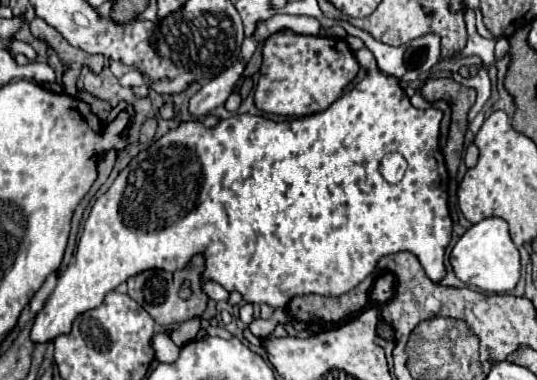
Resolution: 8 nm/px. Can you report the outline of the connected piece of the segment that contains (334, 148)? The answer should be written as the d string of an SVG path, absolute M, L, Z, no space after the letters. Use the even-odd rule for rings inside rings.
M366 48L356 50L354 56L356 56L358 64L366 70L366 78L362 82L358 82L350 92L346 92L340 100L336 100L322 114L312 114L312 116L284 120L284 122L274 122L270 118L252 116L252 114L234 114L226 120L220 120L214 128L206 128L198 120L188 120L188 122L180 122L180 126L176 126L174 130L164 134L160 140L152 142L136 158L132 158L132 162L118 174L118 178L114 180L110 190L94 202L90 216L84 224L78 248L76 248L74 266L68 266L64 270L64 274L58 278L58 284L56 284L52 296L46 300L46 306L36 314L36 322L34 322L30 338L38 344L38 342L48 342L48 340L56 338L58 334L68 332L72 326L72 320L78 314L100 306L104 296L110 290L114 290L120 282L126 282L130 276L136 276L136 274L140 274L144 270L152 270L152 268L166 270L166 272L190 268L190 260L196 254L202 254L204 262L206 262L206 268L202 272L204 280L214 280L228 292L232 292L232 290L240 292L244 302L250 302L250 304L264 302L272 308L284 308L292 296L306 296L306 294L340 296L340 294L352 290L354 286L358 286L368 274L372 274L376 268L376 262L382 256L396 254L402 250L418 256L428 278L434 282L440 282L440 278L444 276L444 250L450 244L450 234L452 234L452 220L450 220L450 212L448 212L448 192L446 192L448 190L448 172L446 172L444 156L440 152L440 144L436 138L440 132L438 128L440 128L442 112L436 108L430 108L430 110L414 108L410 104L410 98L400 88L398 80L376 70L376 62L374 62L374 56L370 50L366 50ZM388 152L400 152L408 162L406 176L398 184L388 184L378 172L380 160Z

